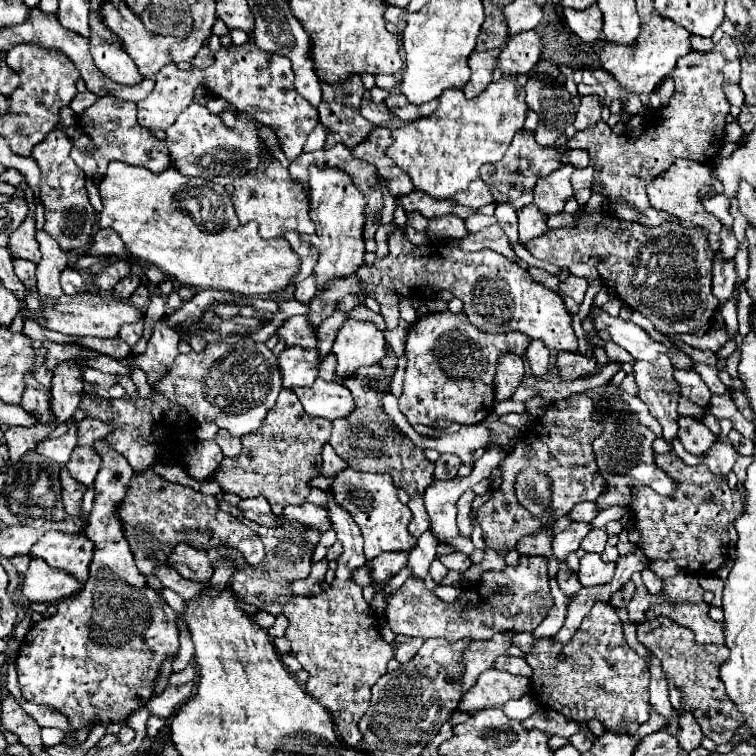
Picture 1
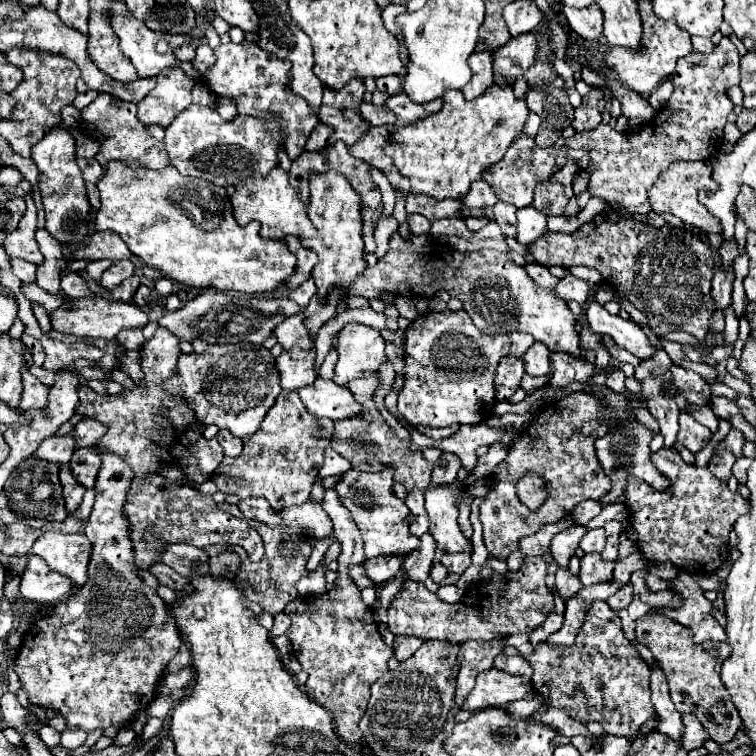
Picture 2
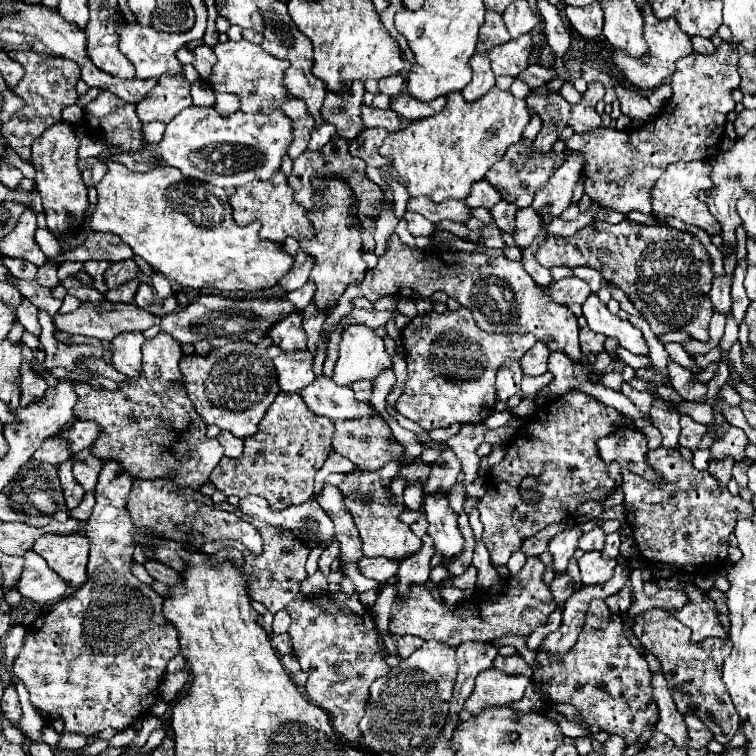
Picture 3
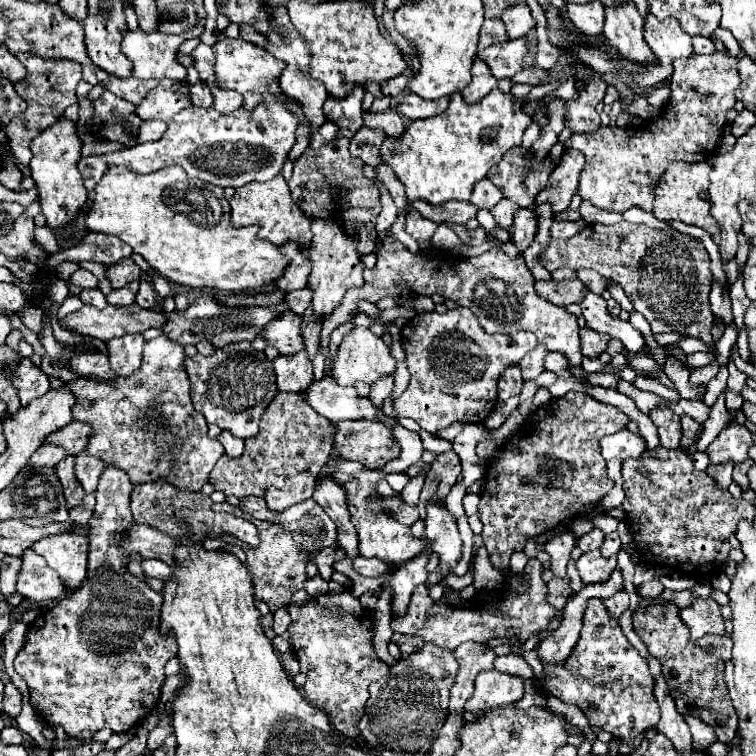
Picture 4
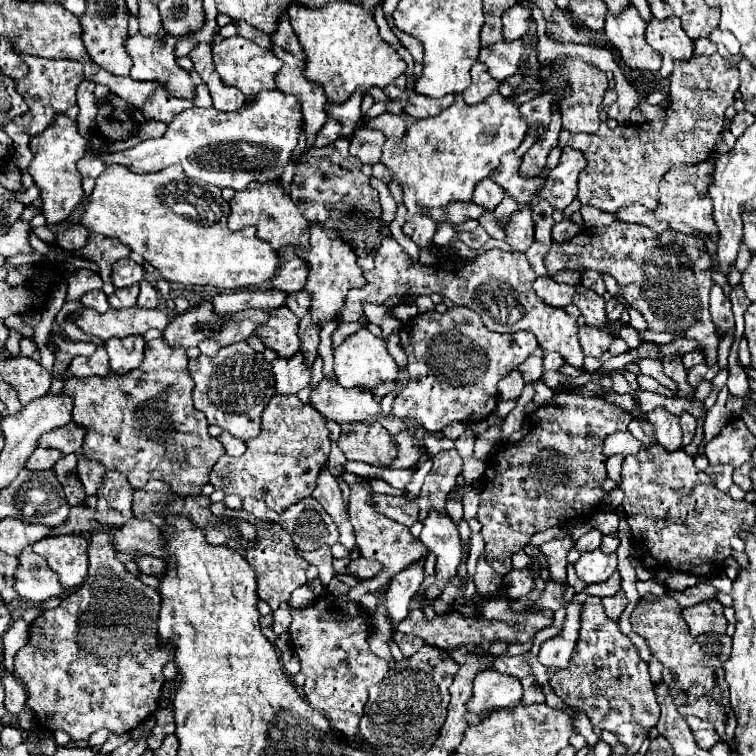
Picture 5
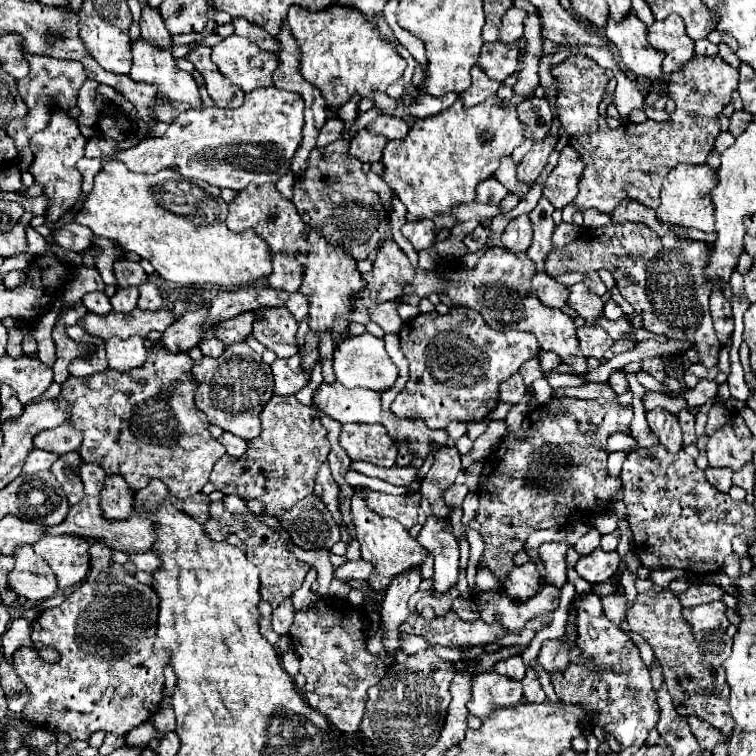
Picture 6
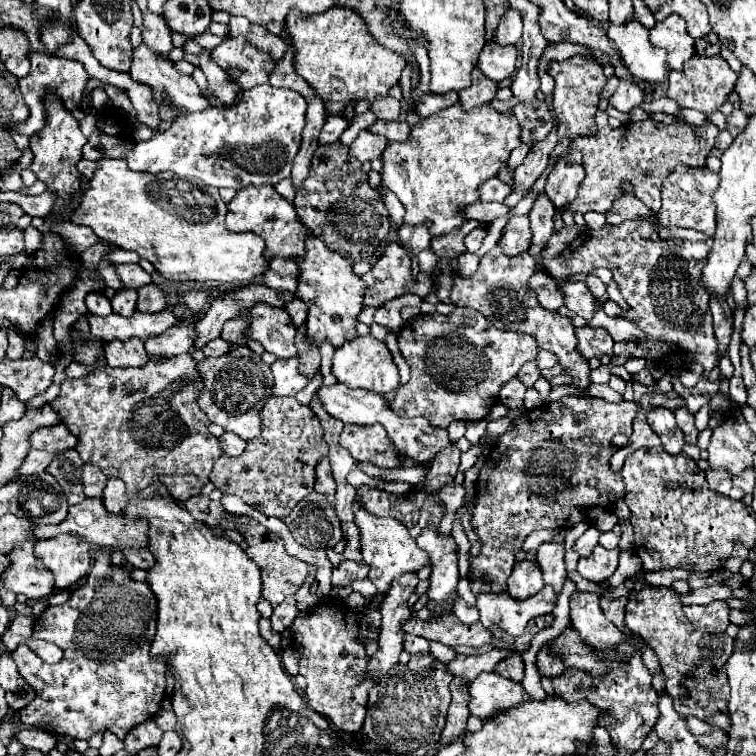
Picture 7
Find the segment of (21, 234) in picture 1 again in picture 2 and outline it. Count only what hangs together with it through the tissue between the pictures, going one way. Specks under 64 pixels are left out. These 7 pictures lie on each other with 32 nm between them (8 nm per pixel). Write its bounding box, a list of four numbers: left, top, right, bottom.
[2,196,44,266]

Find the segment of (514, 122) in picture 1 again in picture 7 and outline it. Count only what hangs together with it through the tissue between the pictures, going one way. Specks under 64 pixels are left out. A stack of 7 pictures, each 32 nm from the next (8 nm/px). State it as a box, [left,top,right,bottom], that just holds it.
[382,104,520,236]

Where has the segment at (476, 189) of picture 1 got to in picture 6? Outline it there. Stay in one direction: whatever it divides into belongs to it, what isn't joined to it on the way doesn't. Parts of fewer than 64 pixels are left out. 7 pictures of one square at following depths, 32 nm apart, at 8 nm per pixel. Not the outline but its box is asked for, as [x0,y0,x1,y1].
[476,178,508,204]

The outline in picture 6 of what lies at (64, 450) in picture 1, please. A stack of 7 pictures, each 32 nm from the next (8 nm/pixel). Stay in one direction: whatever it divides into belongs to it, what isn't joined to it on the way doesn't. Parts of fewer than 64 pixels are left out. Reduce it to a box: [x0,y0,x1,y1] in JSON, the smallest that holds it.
[22,450,58,474]

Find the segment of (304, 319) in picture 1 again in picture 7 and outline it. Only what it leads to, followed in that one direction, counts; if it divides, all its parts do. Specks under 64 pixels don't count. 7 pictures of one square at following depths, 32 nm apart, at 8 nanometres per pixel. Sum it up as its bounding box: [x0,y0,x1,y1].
[236,302,296,360]

